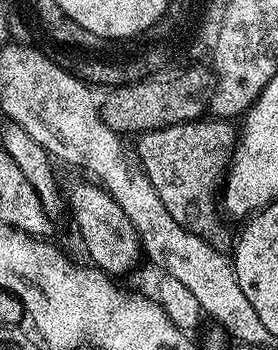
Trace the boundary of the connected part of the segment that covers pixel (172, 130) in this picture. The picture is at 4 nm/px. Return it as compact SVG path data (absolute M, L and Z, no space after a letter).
M224 118L208 120L187 120L181 124L171 124L165 128L150 129L139 133L136 140L136 156L144 176L158 190L162 206L187 232L201 236L208 244L221 250L229 247L230 236L220 221L218 193L226 180L228 165L232 159L234 145L238 139L234 128Z

